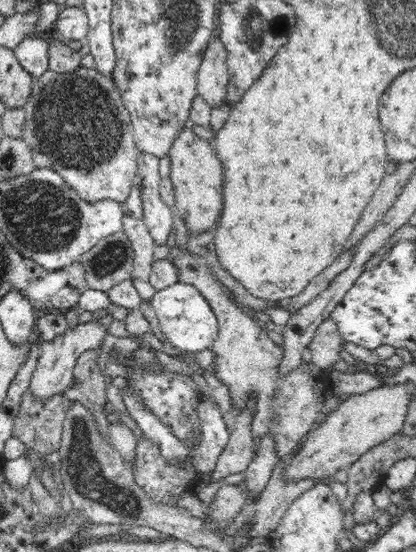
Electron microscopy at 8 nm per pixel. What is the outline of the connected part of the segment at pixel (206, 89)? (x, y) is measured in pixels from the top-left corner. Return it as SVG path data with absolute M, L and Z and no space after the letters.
M215 35L203 51L203 59L197 73L197 92L209 106L219 106L225 102L230 78L227 50Z

